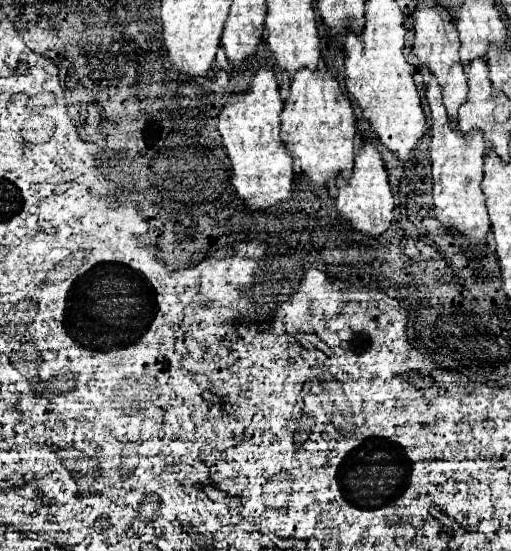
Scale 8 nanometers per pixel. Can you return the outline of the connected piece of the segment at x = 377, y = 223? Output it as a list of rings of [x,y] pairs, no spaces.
[[[370,139],[362,141],[362,145],[354,157],[352,175],[348,179],[346,177],[336,179],[336,191],[338,191],[336,209],[342,215],[342,219],[348,221],[354,229],[364,231],[372,237],[376,237],[388,229],[388,225],[392,221],[394,195],[388,187],[388,173],[384,167],[384,159]]]

